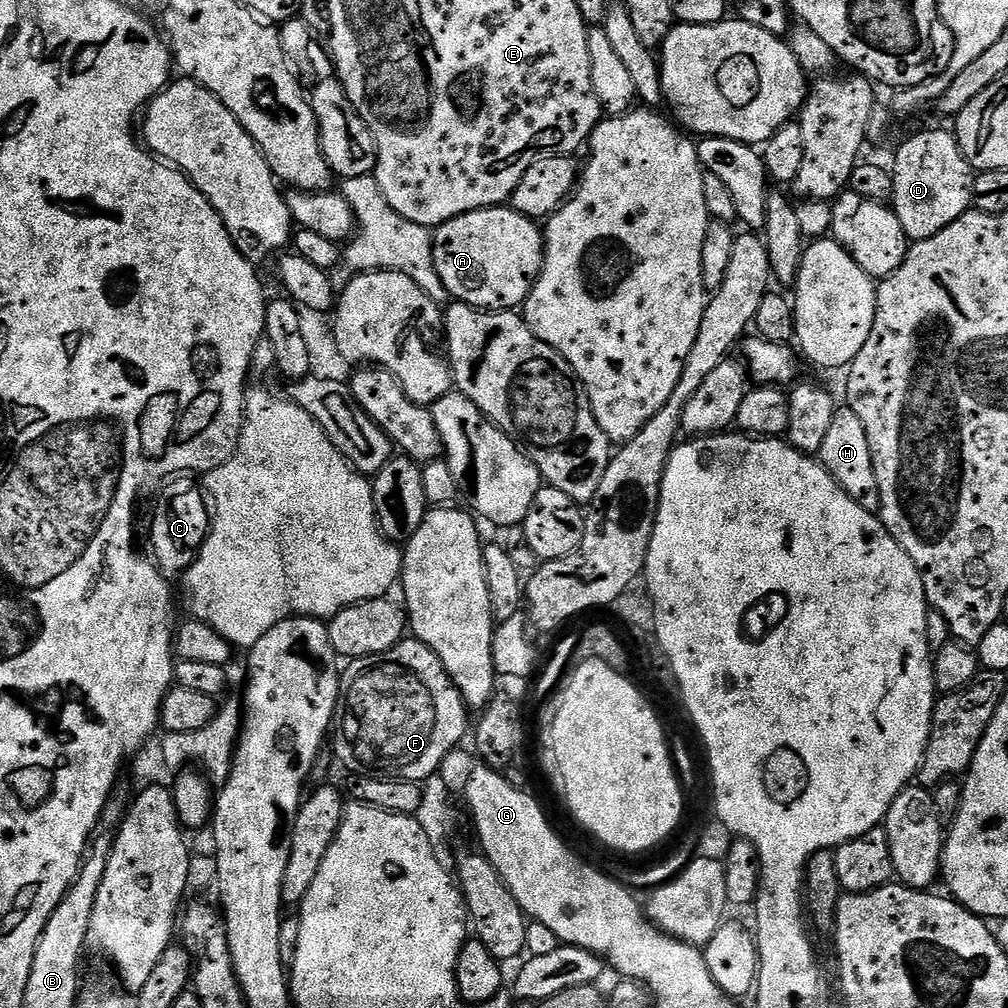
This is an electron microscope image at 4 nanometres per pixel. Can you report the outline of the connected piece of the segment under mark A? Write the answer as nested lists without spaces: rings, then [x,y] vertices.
[[[511,206],[462,214],[435,229],[432,261],[449,297],[471,308],[516,310],[523,305],[544,265],[541,225]]]

